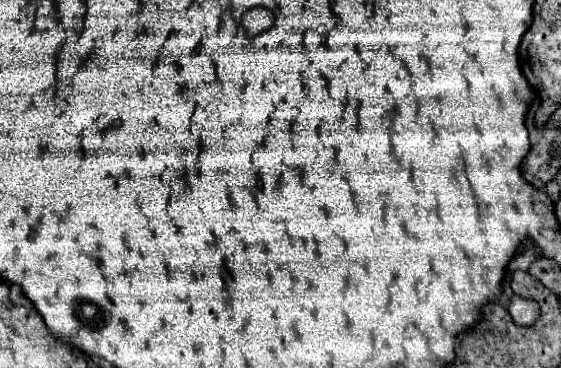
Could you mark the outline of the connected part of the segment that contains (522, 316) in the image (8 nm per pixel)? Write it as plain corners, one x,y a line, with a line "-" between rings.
513,296
511,304
509,304
509,314
511,314
515,324
529,326
535,318
539,318
539,306
533,300
527,300
527,298
521,298
521,296

